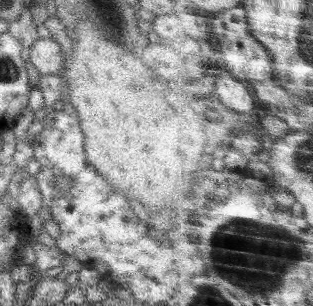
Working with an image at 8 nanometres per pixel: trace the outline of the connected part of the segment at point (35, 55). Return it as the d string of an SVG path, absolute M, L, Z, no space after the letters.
M38 38L32 47L26 50L25 57L44 77L58 77L64 68L60 45L52 39Z

